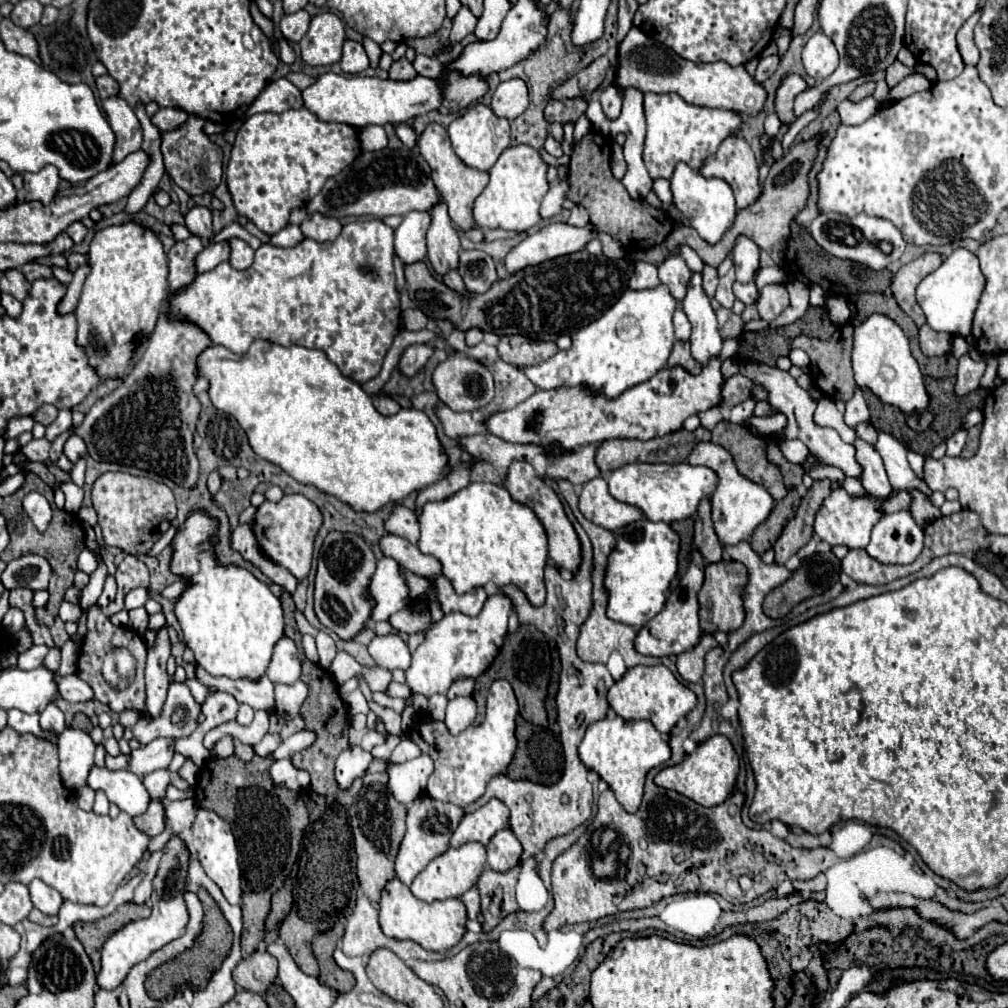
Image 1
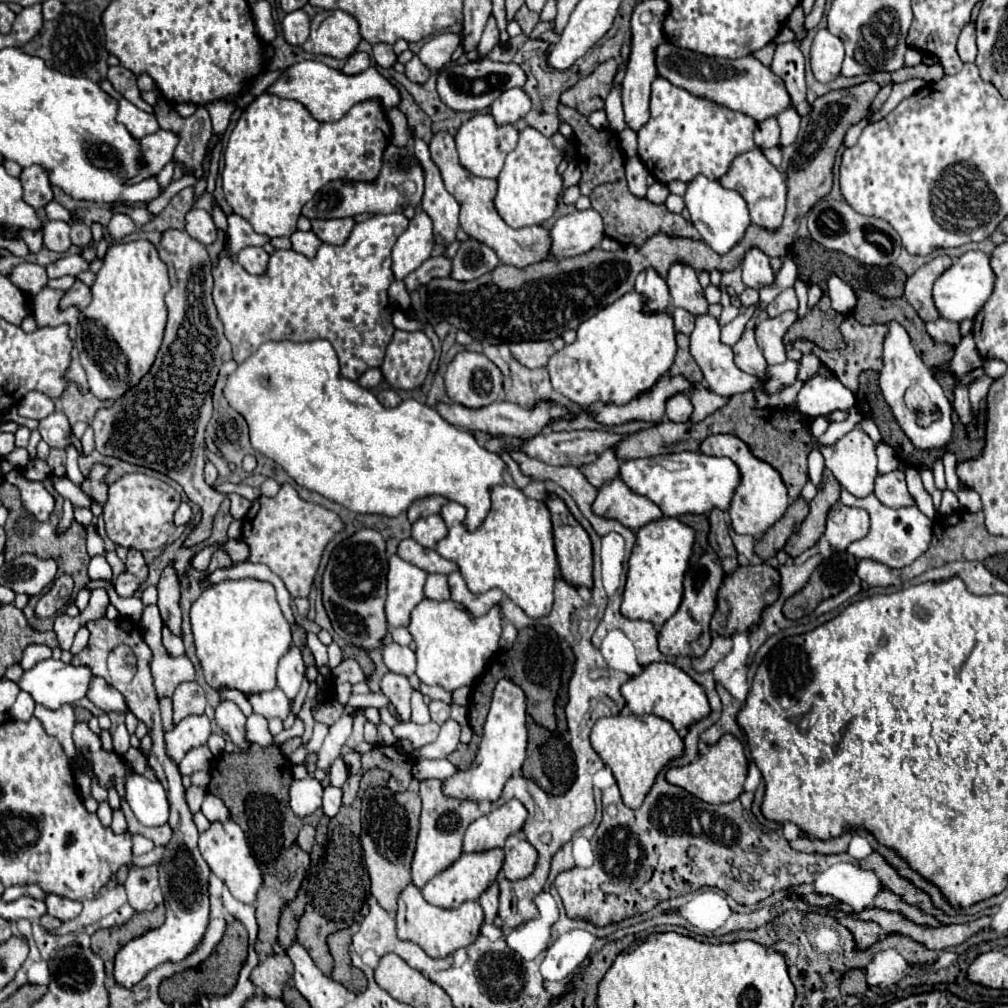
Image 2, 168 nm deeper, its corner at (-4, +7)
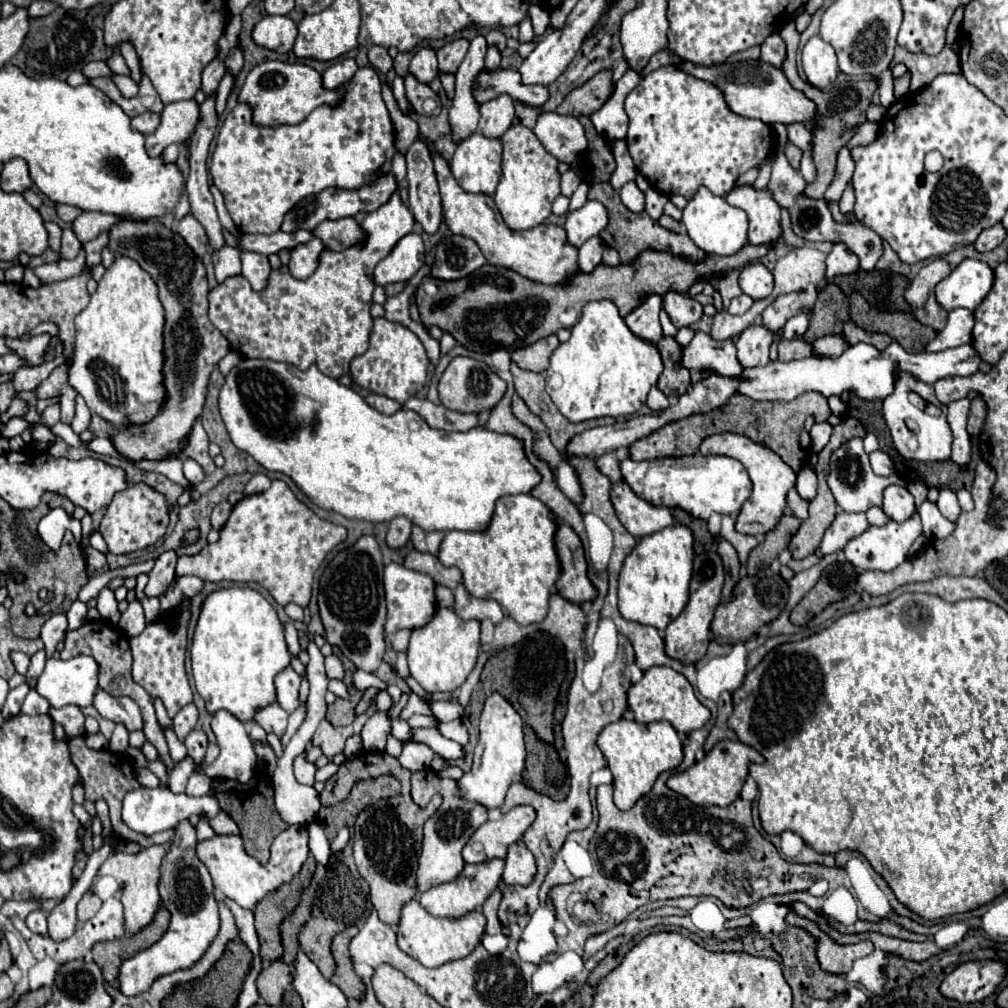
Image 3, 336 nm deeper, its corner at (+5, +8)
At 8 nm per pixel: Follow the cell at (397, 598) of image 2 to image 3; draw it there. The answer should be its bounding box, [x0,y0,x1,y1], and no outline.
[385,563,437,635]

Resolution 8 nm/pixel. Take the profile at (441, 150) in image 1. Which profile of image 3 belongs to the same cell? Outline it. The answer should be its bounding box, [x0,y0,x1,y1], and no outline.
[431,149,579,285]

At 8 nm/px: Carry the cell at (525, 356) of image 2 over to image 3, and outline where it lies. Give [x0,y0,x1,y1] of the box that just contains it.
[511,335,559,371]

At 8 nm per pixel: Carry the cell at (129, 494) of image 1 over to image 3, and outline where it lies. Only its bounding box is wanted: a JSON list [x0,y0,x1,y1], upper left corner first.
[99,483,169,555]

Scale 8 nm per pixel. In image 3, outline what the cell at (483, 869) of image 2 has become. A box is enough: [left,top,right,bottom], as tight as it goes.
[419,859,505,917]

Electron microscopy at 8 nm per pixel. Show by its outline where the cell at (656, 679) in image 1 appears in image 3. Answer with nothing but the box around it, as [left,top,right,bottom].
[627,667,711,735]

